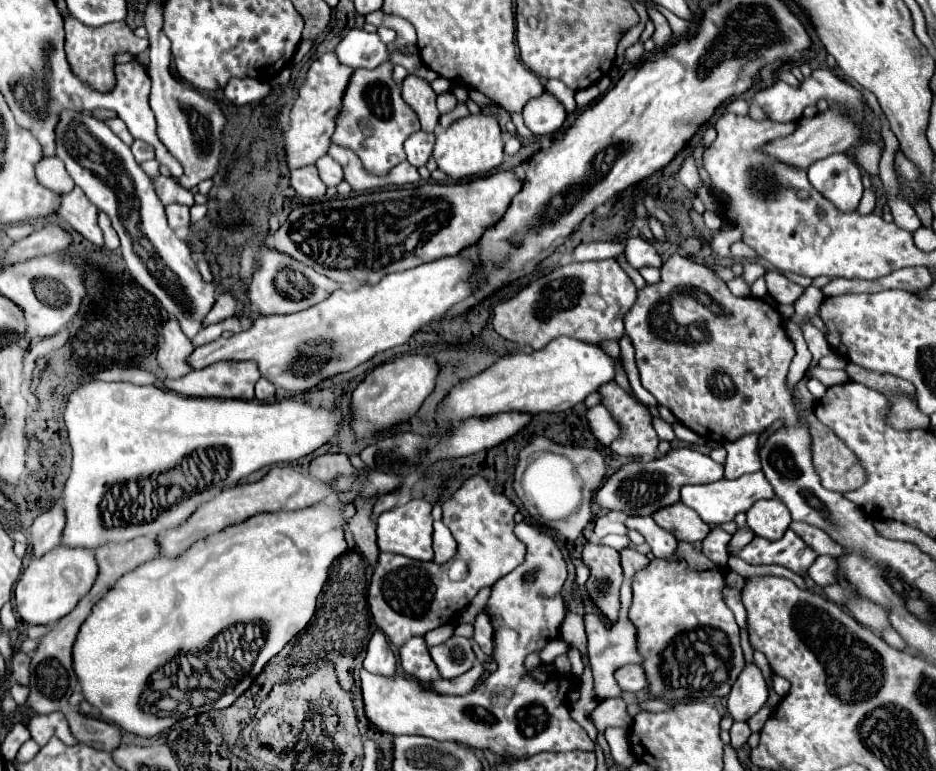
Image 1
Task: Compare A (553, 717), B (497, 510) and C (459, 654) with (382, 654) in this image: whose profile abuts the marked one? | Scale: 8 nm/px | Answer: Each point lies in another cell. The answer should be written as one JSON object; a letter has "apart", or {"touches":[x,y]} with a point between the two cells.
{"A":{"touches":[377,674]},"B":{"touches":[384,634]},"C":"apart"}

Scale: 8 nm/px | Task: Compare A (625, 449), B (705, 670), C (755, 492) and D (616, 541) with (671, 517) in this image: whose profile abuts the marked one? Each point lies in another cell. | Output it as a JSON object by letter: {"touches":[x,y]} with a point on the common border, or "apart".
{"A":"apart","B":{"touches":[685,542]},"C":{"touches":[695,512]},"D":"apart"}

